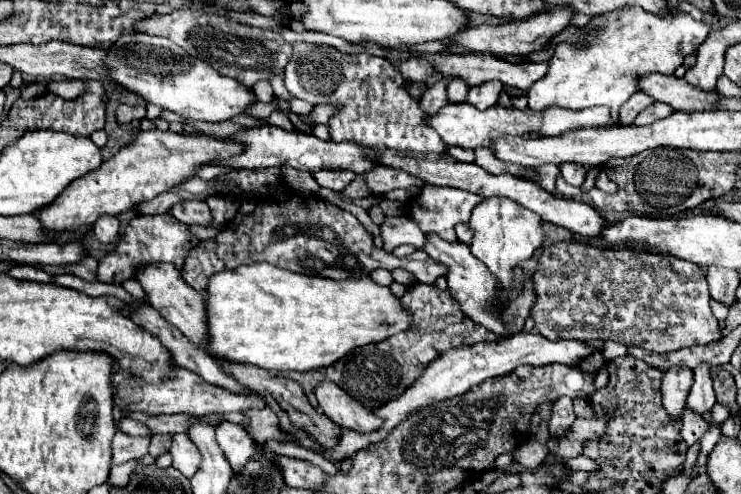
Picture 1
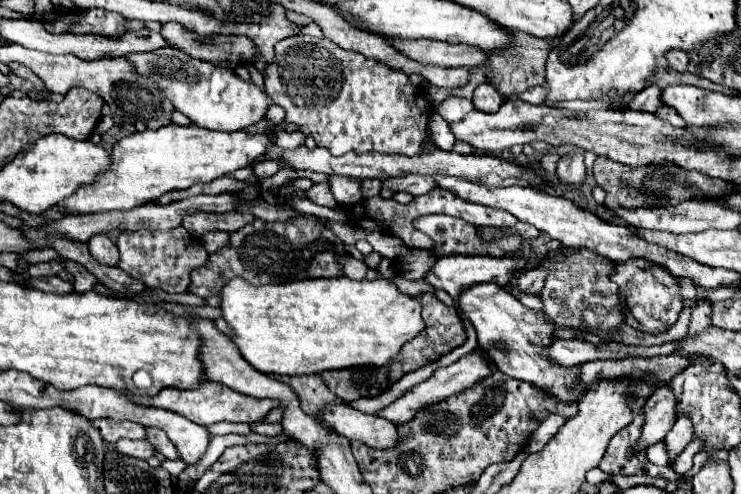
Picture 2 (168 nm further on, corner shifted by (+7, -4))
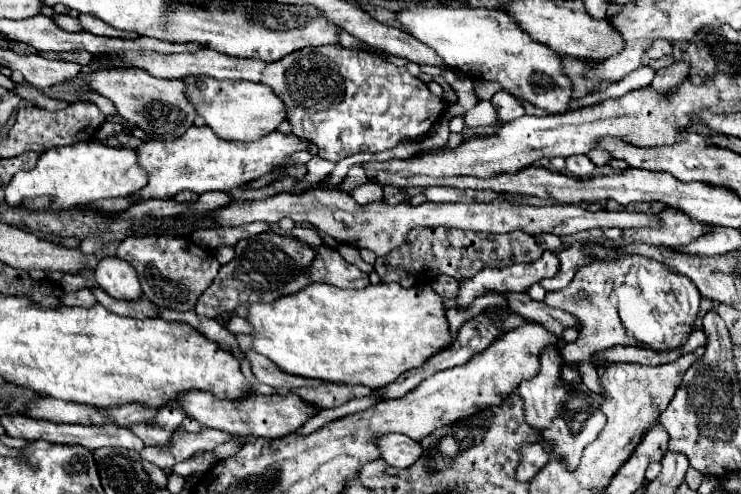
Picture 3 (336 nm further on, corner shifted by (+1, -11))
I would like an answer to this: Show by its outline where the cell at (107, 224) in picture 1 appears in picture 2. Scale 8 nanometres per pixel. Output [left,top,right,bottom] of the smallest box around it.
[87,235,119,267]

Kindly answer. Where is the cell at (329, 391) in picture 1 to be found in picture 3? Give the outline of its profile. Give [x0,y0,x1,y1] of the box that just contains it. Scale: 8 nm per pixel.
[375,434,421,468]

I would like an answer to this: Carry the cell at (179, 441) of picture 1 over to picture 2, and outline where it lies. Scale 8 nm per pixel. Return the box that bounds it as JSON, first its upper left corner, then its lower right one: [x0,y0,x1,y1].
[147,427,179,459]

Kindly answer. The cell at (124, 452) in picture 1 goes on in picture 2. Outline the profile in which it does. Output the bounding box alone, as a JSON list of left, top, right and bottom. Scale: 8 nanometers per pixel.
[113,439,157,459]

